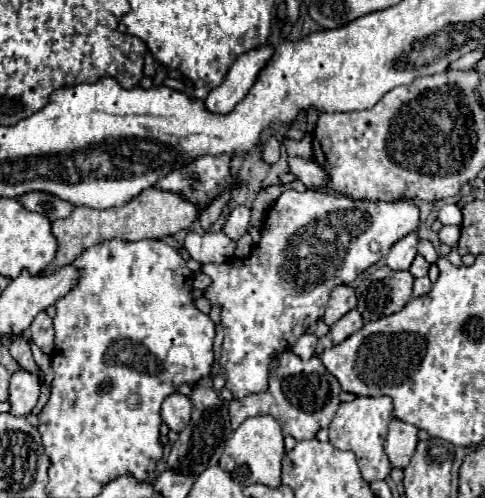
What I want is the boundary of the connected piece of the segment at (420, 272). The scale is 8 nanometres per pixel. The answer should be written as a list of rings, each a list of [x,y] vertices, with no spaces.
[[[418,254],[418,256],[414,258],[412,266],[410,266],[410,272],[412,272],[414,278],[418,278],[418,276],[428,276],[428,268],[430,268],[430,264]]]

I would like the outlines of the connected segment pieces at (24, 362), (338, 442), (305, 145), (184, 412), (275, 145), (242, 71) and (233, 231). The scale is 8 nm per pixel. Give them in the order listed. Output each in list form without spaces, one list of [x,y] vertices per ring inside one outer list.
[[[14,338],[10,342],[10,354],[12,358],[20,364],[22,370],[26,372],[38,372],[34,360],[32,360],[32,350],[30,350],[30,340],[28,338]]]
[[[376,396],[376,398],[354,398],[352,402],[344,402],[340,404],[334,420],[328,426],[330,432],[330,444],[334,448],[342,448],[342,450],[352,450],[356,454],[360,472],[364,476],[366,482],[376,482],[376,480],[384,480],[392,466],[390,460],[384,452],[384,442],[386,442],[386,432],[388,432],[388,424],[392,420],[392,398],[390,396]]]
[[[306,134],[304,140],[300,140],[300,142],[290,140],[290,138],[284,138],[284,140],[282,140],[282,144],[286,144],[286,152],[288,152],[288,156],[302,156],[302,158],[308,158],[308,160],[312,158],[310,142],[312,142],[310,134]]]
[[[172,394],[162,402],[162,422],[174,432],[182,432],[188,426],[190,414],[192,404],[184,394]]]
[[[274,136],[270,140],[266,140],[266,144],[262,146],[262,160],[266,164],[274,164],[280,158],[280,140],[276,140]]]
[[[262,46],[242,54],[232,68],[228,70],[224,84],[210,90],[208,98],[204,100],[206,110],[212,114],[230,114],[238,102],[246,98],[250,88],[254,86],[260,70],[272,58],[274,50],[270,46]]]
[[[236,206],[236,208],[232,208],[230,216],[226,218],[222,232],[226,232],[232,240],[238,240],[248,230],[248,220],[250,220],[250,208]]]

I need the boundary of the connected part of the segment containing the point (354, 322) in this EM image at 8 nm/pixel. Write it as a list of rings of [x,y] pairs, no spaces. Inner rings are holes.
[[[350,310],[348,314],[344,314],[332,328],[330,328],[330,338],[334,340],[334,344],[340,344],[342,340],[346,340],[350,334],[354,334],[356,330],[360,330],[364,326],[362,316],[358,314],[358,310]]]

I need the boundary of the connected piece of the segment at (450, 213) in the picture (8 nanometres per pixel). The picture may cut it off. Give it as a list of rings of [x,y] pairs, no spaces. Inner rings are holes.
[[[444,204],[442,208],[440,208],[440,212],[438,212],[438,220],[442,222],[442,224],[450,224],[450,226],[454,226],[454,224],[460,224],[462,222],[462,212],[460,212],[460,206],[458,204]]]

